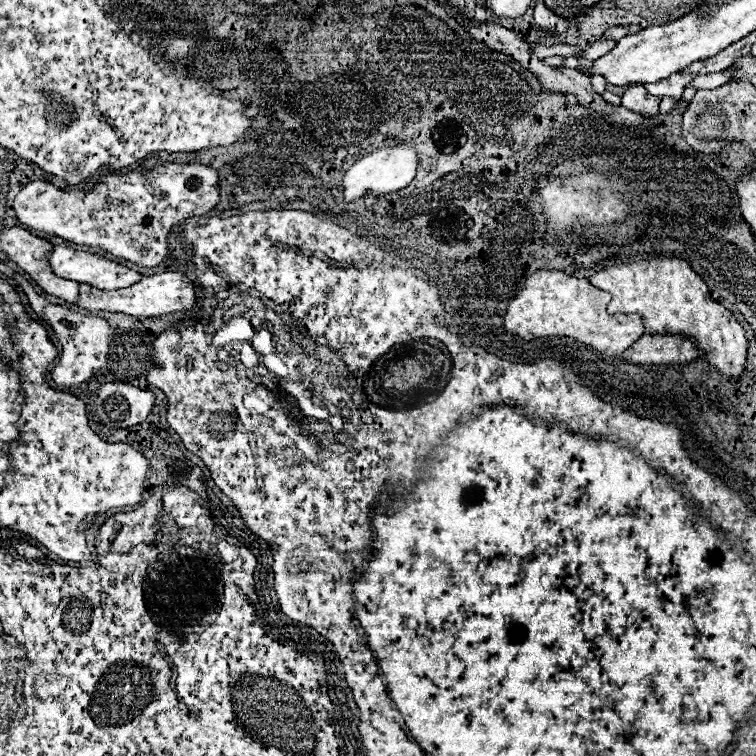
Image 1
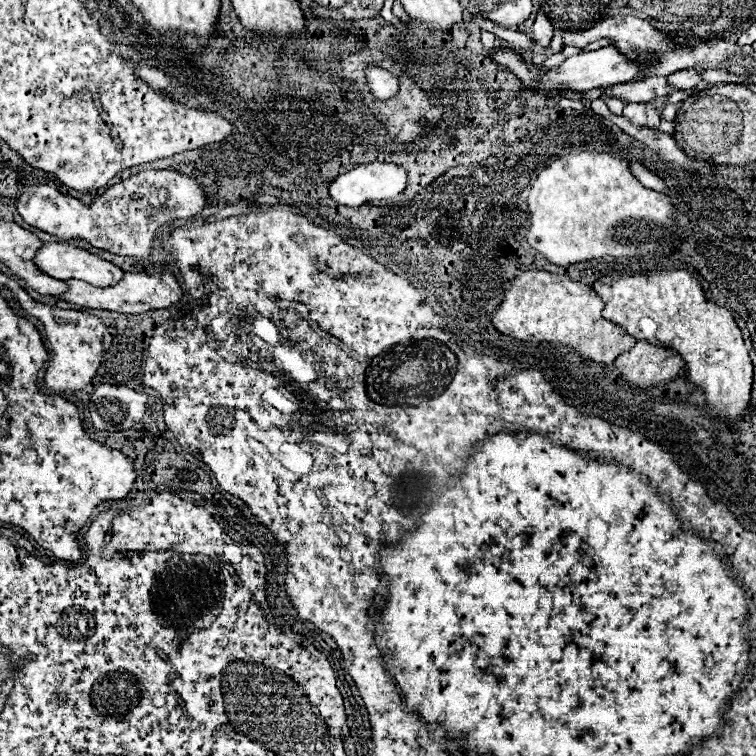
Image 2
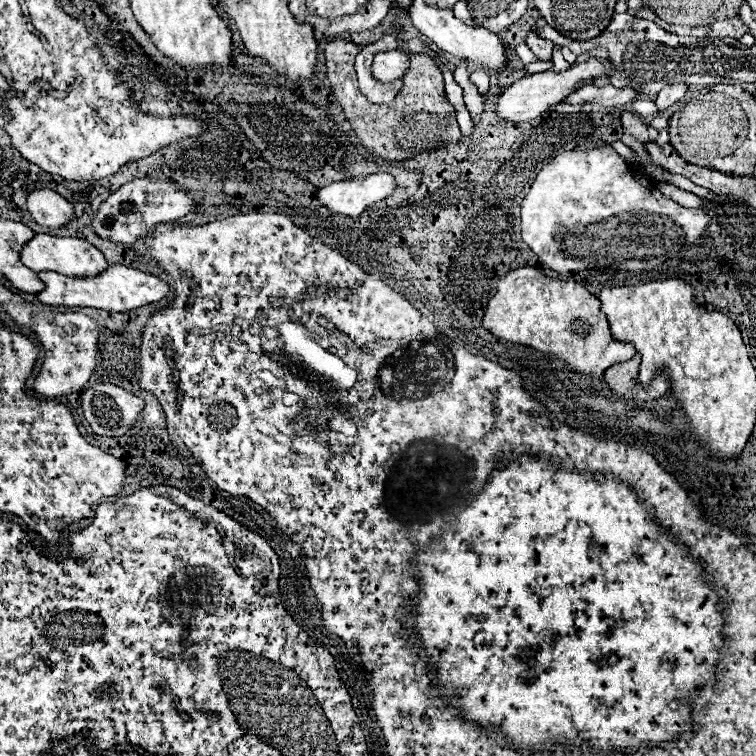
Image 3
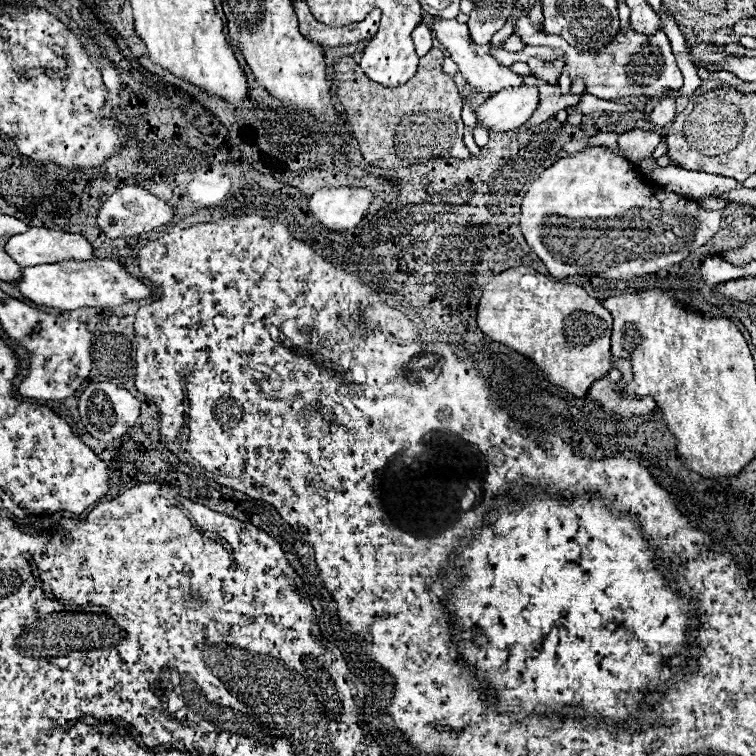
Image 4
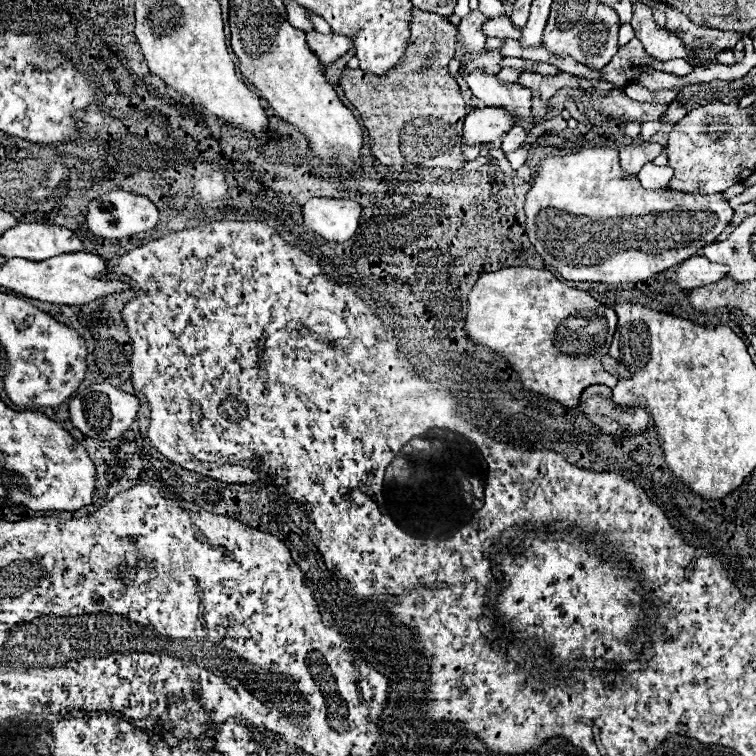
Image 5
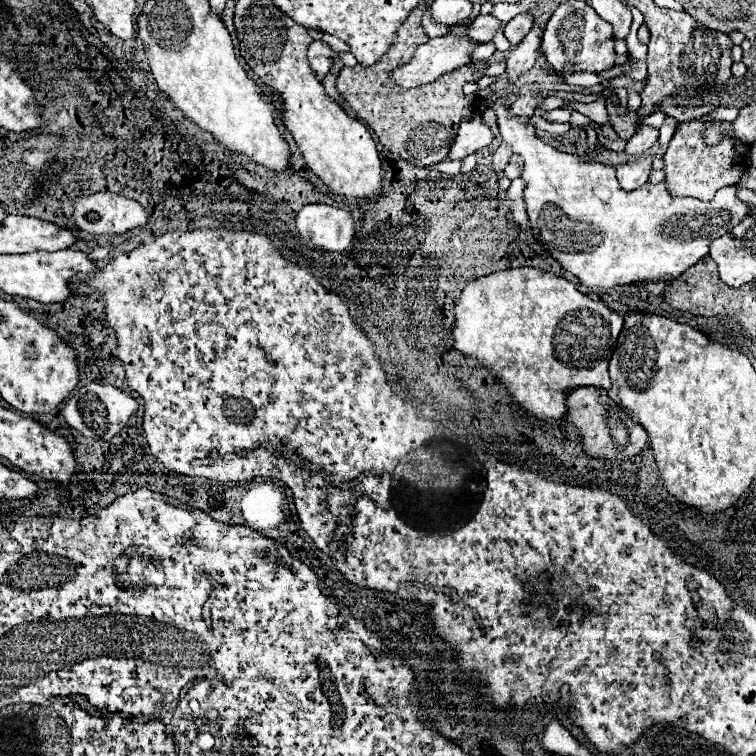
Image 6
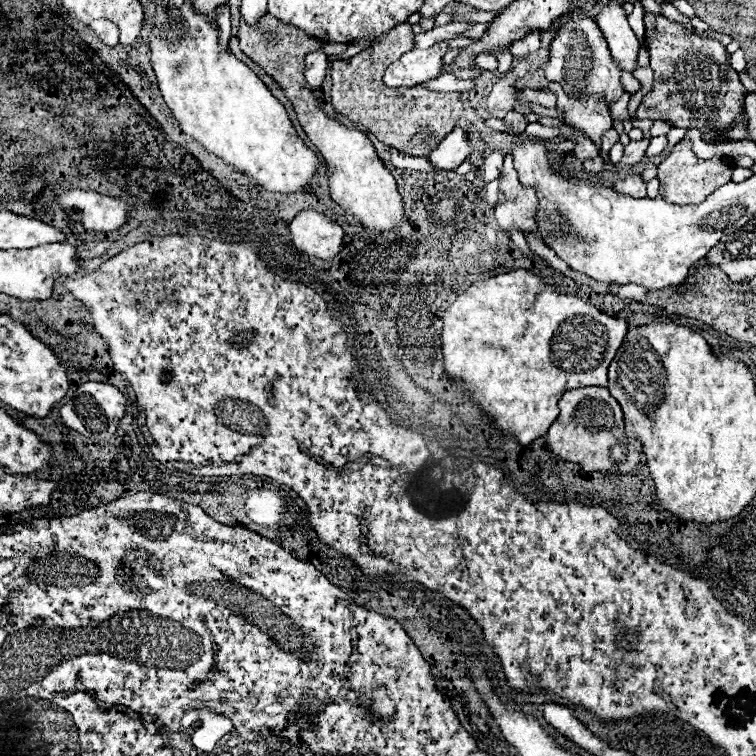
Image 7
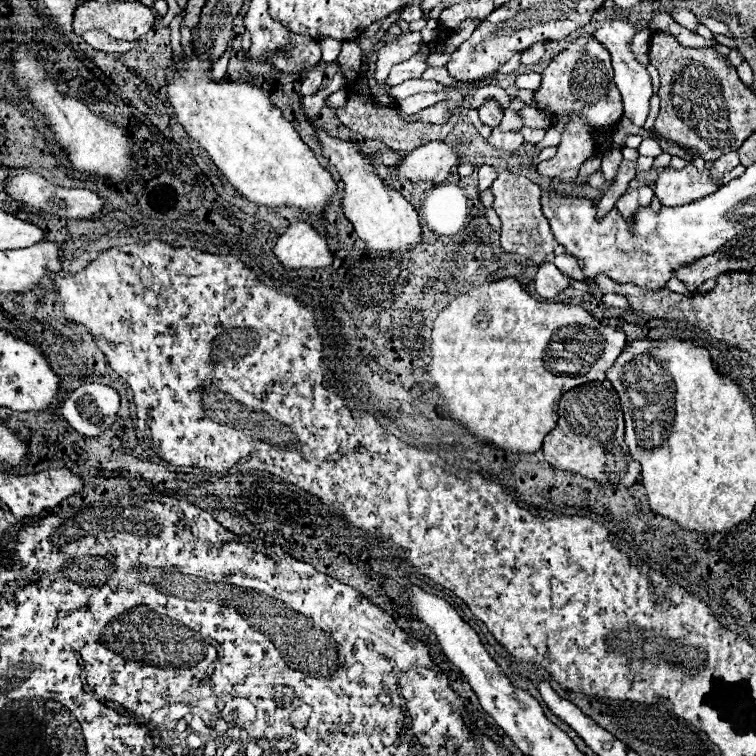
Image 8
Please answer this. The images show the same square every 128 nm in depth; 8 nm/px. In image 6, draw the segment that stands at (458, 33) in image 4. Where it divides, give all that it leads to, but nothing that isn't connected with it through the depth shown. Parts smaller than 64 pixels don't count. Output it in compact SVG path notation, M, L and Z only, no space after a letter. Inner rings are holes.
M492 94L488 102L490 108L496 112L502 140L514 150L516 156L522 156L524 160L524 202L534 240L542 244L546 252L550 252L550 256L558 260L570 274L574 274L584 286L614 288L642 280L674 280L682 272L686 272L686 268L694 266L708 254L710 242L714 238L728 234L736 224L740 224L752 214L750 204L738 198L736 184L720 188L710 202L702 202L696 198L674 198L666 190L666 182L646 184L634 192L626 192L620 188L614 168L604 166L600 162L592 162L586 156L558 152L550 144L536 138L534 126L528 124L528 118L510 116L508 106L500 102L498 94Z

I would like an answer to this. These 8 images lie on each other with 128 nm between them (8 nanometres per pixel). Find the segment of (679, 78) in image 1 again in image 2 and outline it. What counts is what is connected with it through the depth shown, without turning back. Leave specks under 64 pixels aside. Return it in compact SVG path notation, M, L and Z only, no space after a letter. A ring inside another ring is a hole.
M648 78L644 82L630 82L624 86L610 86L602 92L604 98L620 98L624 102L650 102L654 98L664 98L672 90L666 78Z

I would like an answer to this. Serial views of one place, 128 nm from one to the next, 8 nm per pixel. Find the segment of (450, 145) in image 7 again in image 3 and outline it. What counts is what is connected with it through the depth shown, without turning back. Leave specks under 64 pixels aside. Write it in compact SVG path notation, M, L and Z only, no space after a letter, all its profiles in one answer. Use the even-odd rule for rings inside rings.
M596 58L584 62L584 64L572 64L570 70L564 70L564 72L556 72L556 70L550 70L550 72L538 72L538 74L530 74L526 78L520 78L516 80L512 86L508 86L500 98L498 98L498 104L496 104L496 114L508 122L528 122L540 114L544 114L552 104L558 104L562 98L566 98L572 90L580 88L582 82L586 80L592 80L600 74L610 74L612 72L612 64L610 62L600 62Z

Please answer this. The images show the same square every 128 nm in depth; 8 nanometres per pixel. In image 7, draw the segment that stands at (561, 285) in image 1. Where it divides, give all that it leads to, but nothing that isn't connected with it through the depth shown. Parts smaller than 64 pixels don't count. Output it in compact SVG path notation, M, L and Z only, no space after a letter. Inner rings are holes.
M512 270L474 282L454 300L442 320L442 366L448 378L466 386L472 402L484 410L500 434L514 436L524 446L548 432L558 416L556 404L566 390L606 386L606 370L628 332L626 322L600 312L578 296L552 290L528 270Z

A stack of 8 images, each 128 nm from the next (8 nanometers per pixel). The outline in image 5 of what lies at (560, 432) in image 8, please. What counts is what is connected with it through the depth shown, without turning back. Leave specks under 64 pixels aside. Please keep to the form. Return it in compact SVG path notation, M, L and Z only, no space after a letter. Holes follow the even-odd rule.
M598 384L588 386L580 396L580 408L584 416L604 434L612 434L616 440L620 440L632 434L640 434L648 428L650 414L644 408L618 406L610 398L610 388Z

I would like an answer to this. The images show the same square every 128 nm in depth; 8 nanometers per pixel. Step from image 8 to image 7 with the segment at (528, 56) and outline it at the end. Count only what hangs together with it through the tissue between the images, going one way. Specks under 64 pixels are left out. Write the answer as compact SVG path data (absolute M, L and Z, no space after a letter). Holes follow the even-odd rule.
M532 32L532 34L528 34L526 38L514 42L514 44L510 46L510 52L512 52L514 58L528 58L528 56L534 54L538 48L540 48L540 34L538 34L538 32Z

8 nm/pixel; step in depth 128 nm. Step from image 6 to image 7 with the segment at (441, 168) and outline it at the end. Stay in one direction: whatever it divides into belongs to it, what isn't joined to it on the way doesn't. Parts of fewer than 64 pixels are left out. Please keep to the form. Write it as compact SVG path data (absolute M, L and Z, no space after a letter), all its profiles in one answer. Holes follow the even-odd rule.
M392 150L392 156L390 156L390 162L396 166L396 168L402 168L402 170L434 170L432 166L428 166L426 158L416 158L416 156L408 156L408 154L402 154L398 150Z

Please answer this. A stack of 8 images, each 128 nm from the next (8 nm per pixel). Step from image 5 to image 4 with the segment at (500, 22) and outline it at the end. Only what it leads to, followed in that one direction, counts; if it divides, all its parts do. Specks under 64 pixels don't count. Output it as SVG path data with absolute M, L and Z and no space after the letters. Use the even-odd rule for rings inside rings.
M522 16L514 24L514 34L520 36L520 40L528 46L552 46L552 48L562 48L566 54L566 70L572 80L582 78L586 92L602 98L602 100L616 100L624 96L636 96L636 94L646 94L646 96L658 96L662 90L678 90L682 88L682 74L676 66L676 58L672 54L670 42L664 32L658 32L654 36L644 36L628 28L626 34L618 34L612 44L602 48L600 52L578 52L572 48L564 38L558 34L546 34L546 32L536 32L530 24L528 16Z

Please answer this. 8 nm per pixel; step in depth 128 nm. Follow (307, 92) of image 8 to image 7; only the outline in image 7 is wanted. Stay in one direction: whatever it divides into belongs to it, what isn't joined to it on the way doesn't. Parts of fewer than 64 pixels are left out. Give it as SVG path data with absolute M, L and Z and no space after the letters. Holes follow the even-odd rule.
M324 50L312 52L306 56L306 84L308 88L318 88L328 70L328 56Z

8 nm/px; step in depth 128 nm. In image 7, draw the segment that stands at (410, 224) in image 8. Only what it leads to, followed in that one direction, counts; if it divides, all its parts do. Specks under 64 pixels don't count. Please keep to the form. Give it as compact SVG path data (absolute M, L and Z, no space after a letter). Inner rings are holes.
M266 14L260 20L258 28L252 28L246 22L240 22L238 40L240 40L242 52L248 58L252 58L252 62L262 66L266 74L270 74L284 88L284 94L290 98L304 132L308 134L310 142L318 148L322 158L326 160L326 166L328 166L326 174L330 178L332 200L340 204L348 214L356 216L362 228L366 228L370 234L384 234L398 228L406 220L404 202L402 202L402 196L398 194L394 176L390 174L390 170L384 168L382 160L376 156L372 142L366 138L364 132L346 128L336 120L328 118L318 108L318 100L312 94L312 90L306 86L304 58L312 54L312 50L320 50L322 42L316 38L310 38L308 34L304 34L294 26L286 26L284 22L276 20L270 14Z

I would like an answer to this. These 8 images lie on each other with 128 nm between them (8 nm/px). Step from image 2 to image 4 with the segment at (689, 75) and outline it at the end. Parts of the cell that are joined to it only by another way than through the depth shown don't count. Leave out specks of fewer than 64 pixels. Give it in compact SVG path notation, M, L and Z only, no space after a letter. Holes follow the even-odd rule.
M664 98L664 100L660 100L660 102L654 106L648 122L650 122L654 128L664 128L664 126L668 126L668 124L674 120L674 114L676 114L676 106L674 106L674 104L676 104L674 98Z

